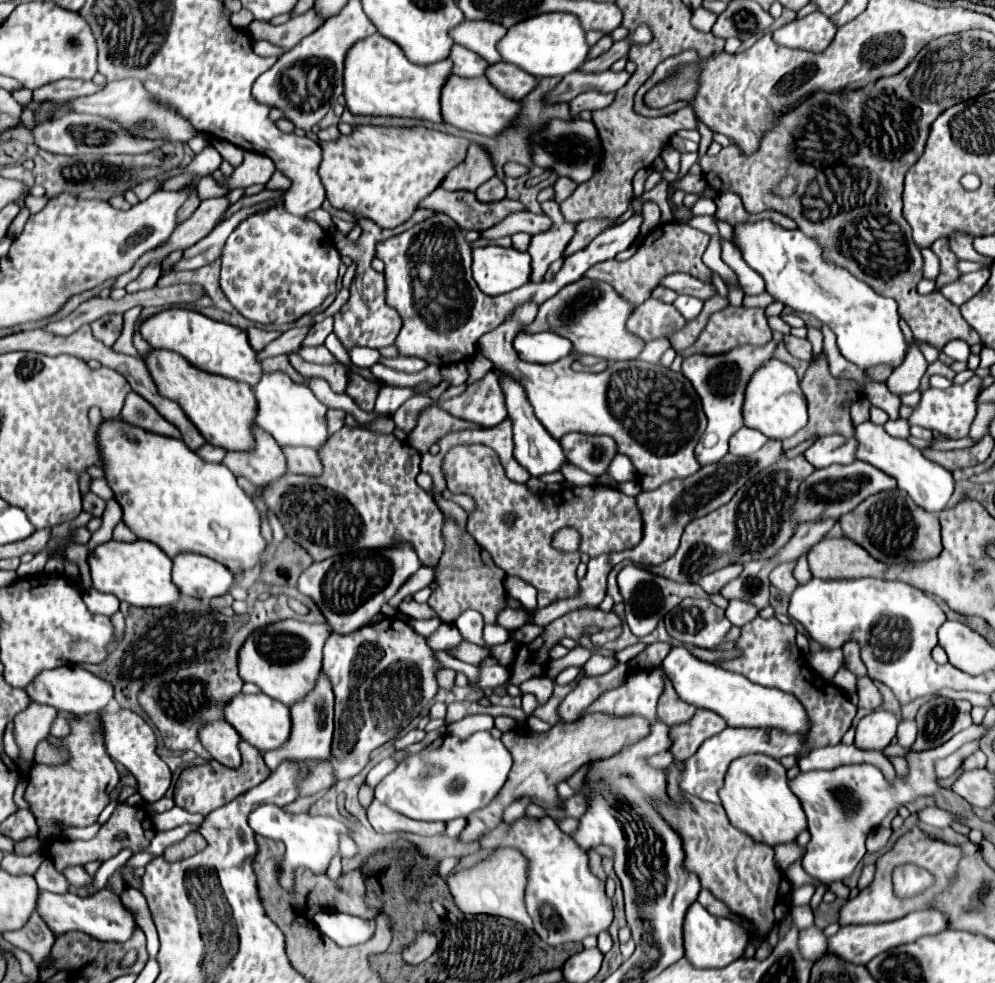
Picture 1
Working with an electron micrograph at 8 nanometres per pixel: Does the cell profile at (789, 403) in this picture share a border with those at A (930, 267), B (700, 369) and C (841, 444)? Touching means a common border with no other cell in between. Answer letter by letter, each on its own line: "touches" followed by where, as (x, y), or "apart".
A: apart
B: touches (747, 387)
C: apart

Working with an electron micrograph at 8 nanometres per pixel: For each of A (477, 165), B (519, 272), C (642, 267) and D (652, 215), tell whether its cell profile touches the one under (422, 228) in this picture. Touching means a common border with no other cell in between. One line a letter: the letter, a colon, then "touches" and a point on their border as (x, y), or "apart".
A: apart
B: touches (481, 289)
C: touches (599, 263)
D: touches (639, 226)

